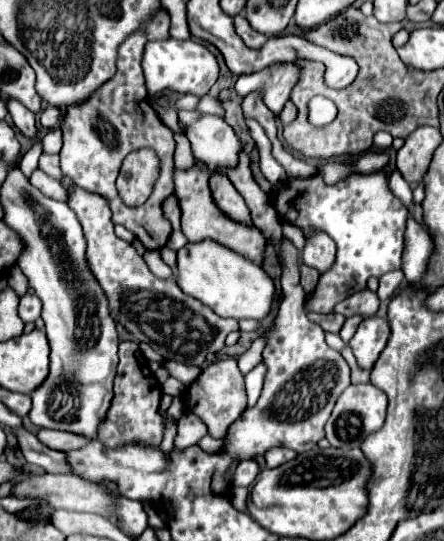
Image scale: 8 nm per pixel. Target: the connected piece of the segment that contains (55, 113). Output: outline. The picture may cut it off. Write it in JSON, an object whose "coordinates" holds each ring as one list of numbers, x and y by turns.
{"coordinates":[[47,106,43,112,41,112,41,124,43,124,43,128,55,128,57,124,59,124,59,116,61,116,61,112,59,112,59,108,55,108,55,106]]}

